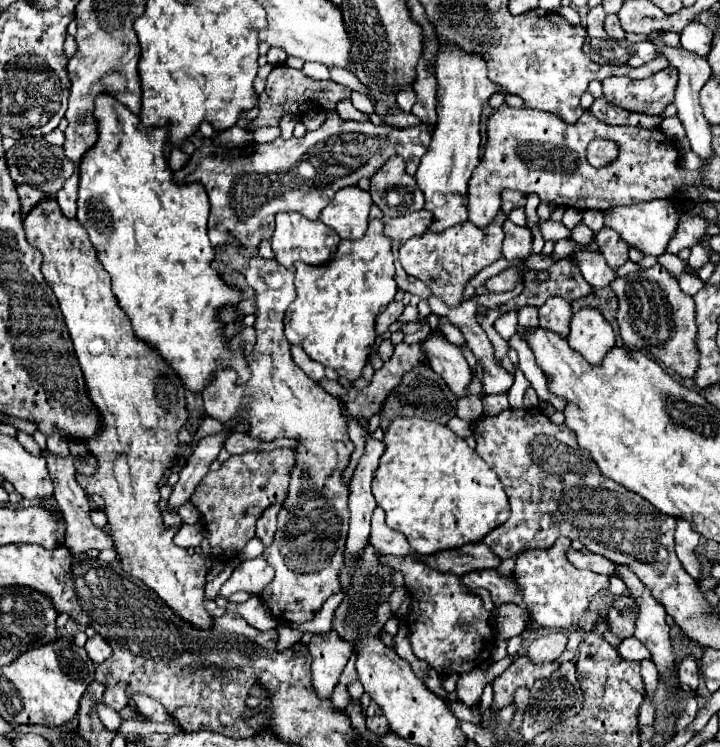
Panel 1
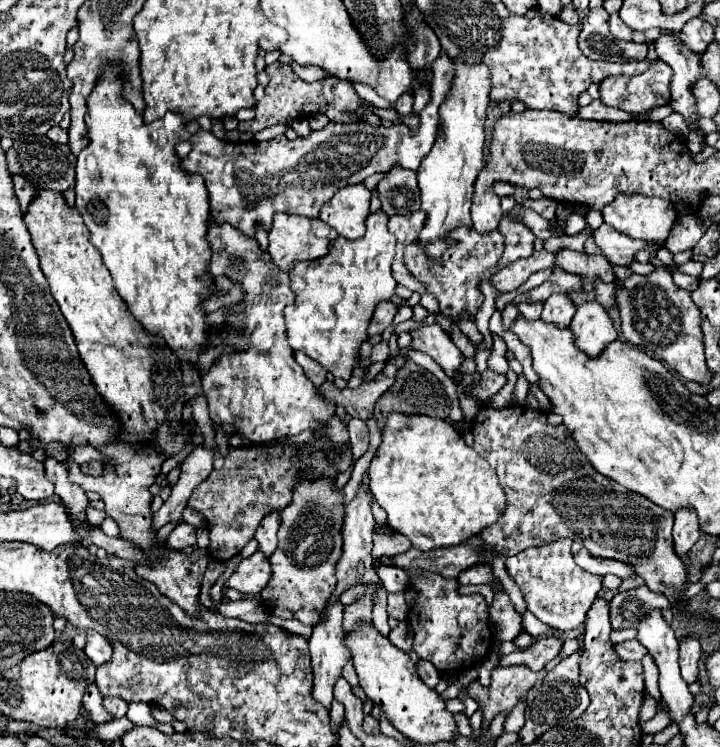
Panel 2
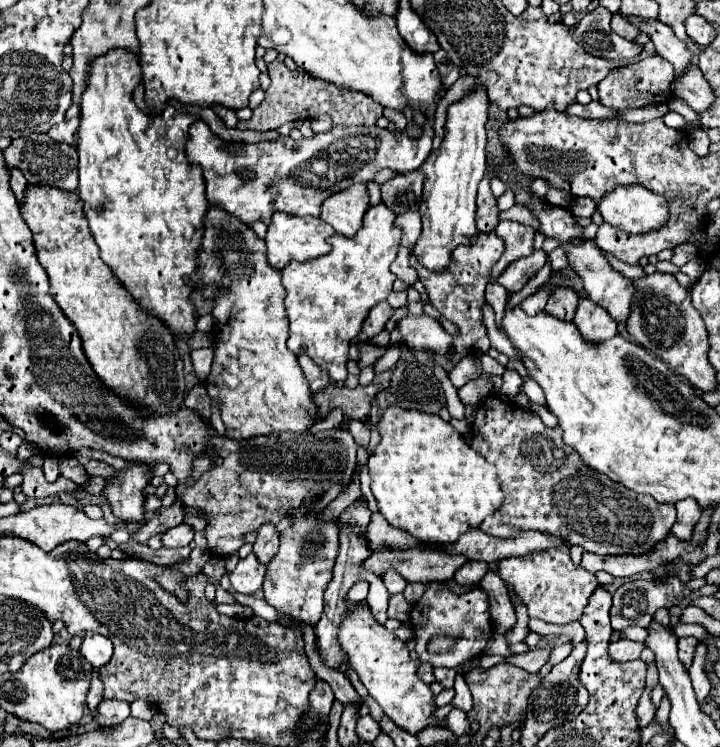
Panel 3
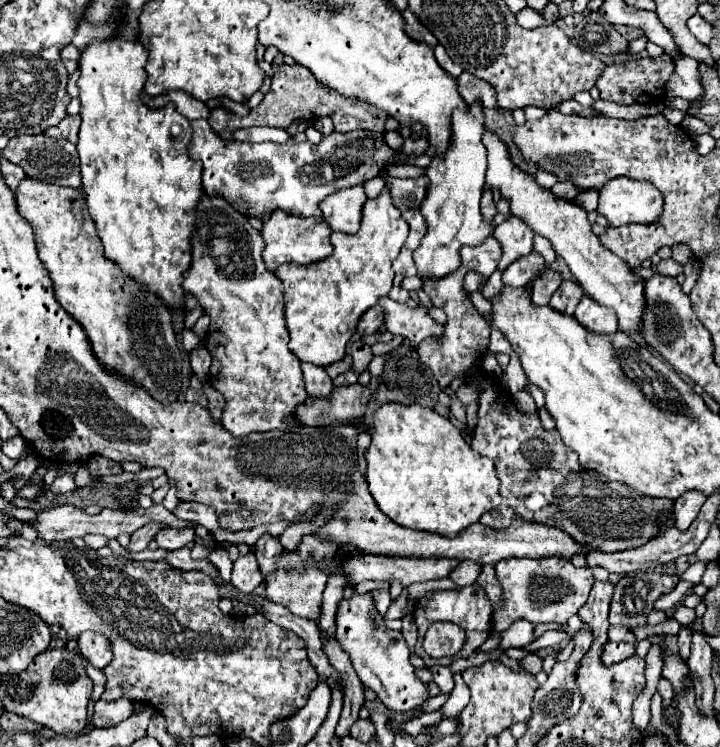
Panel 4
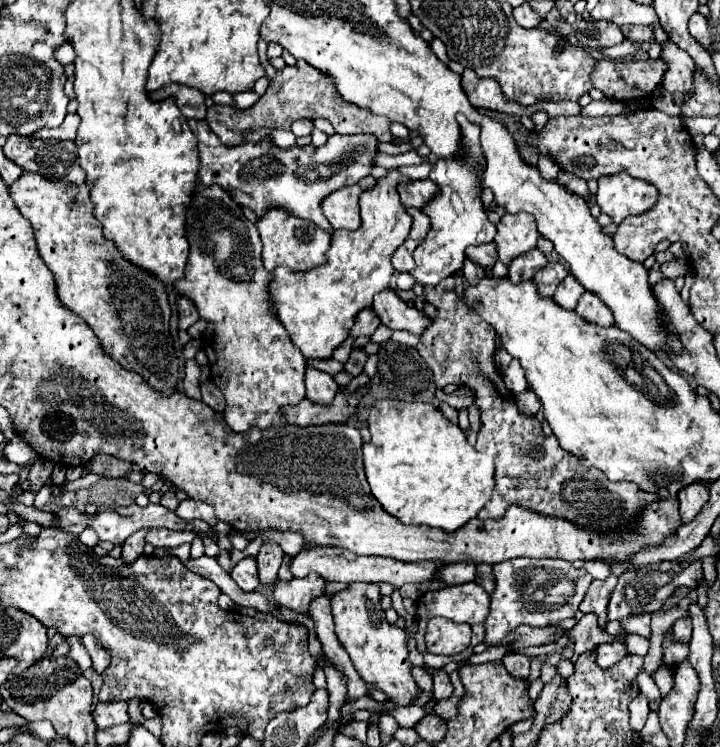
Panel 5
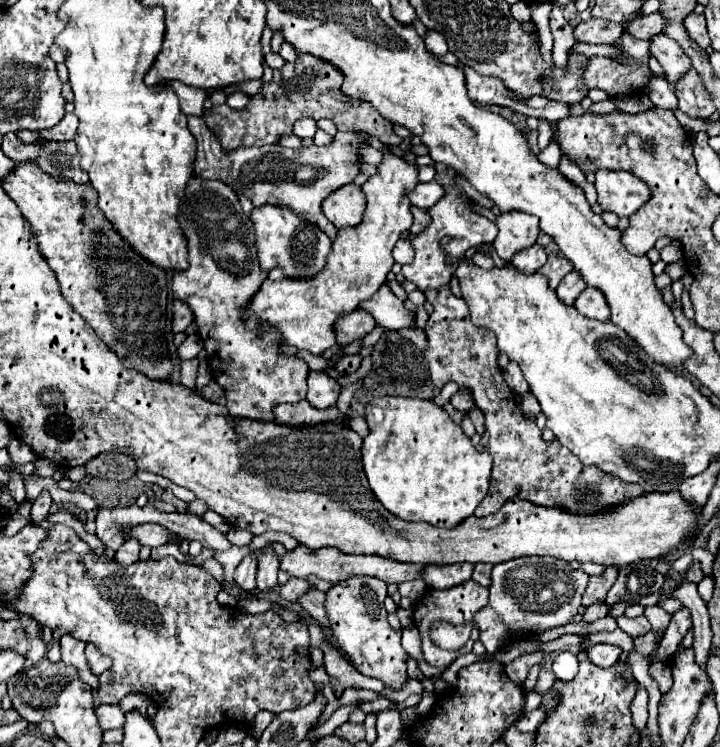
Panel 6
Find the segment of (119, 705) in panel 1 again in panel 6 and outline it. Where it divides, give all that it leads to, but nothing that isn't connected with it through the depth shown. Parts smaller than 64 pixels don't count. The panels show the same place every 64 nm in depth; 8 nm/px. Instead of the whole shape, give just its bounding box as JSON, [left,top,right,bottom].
[96,704,124,730]

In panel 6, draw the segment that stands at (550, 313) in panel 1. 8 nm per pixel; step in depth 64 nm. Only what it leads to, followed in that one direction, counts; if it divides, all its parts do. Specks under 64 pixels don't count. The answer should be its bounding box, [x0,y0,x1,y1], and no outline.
[556,270,586,304]

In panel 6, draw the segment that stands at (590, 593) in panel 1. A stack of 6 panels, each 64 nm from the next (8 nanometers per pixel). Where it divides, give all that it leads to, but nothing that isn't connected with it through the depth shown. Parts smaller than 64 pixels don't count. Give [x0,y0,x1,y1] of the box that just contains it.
[474,556,588,652]

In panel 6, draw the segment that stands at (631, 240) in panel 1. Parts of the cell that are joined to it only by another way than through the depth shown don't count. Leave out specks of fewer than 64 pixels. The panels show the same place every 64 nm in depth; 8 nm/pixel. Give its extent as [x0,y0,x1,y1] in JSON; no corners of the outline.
[596,170,650,218]

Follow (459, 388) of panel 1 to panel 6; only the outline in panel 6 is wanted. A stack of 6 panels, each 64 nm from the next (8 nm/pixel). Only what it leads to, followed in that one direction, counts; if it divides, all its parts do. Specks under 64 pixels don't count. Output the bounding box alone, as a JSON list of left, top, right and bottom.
[360,286,414,330]

